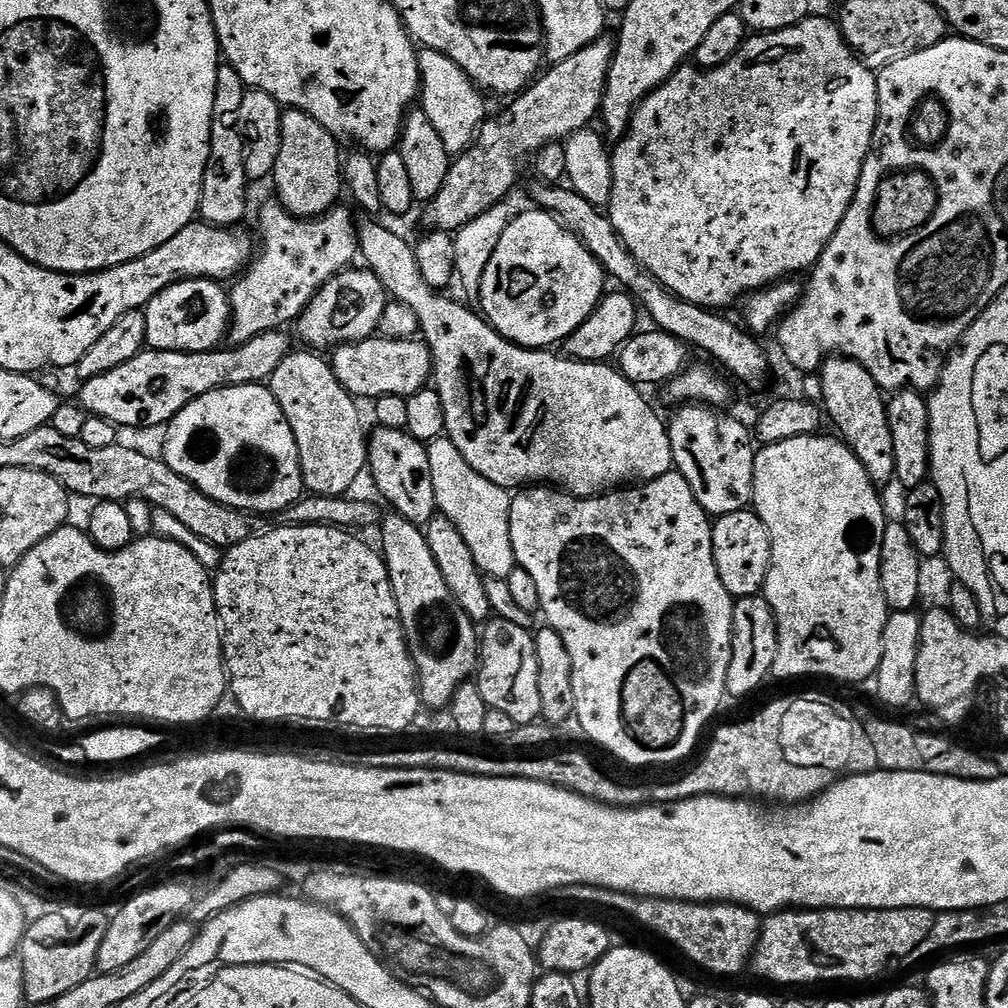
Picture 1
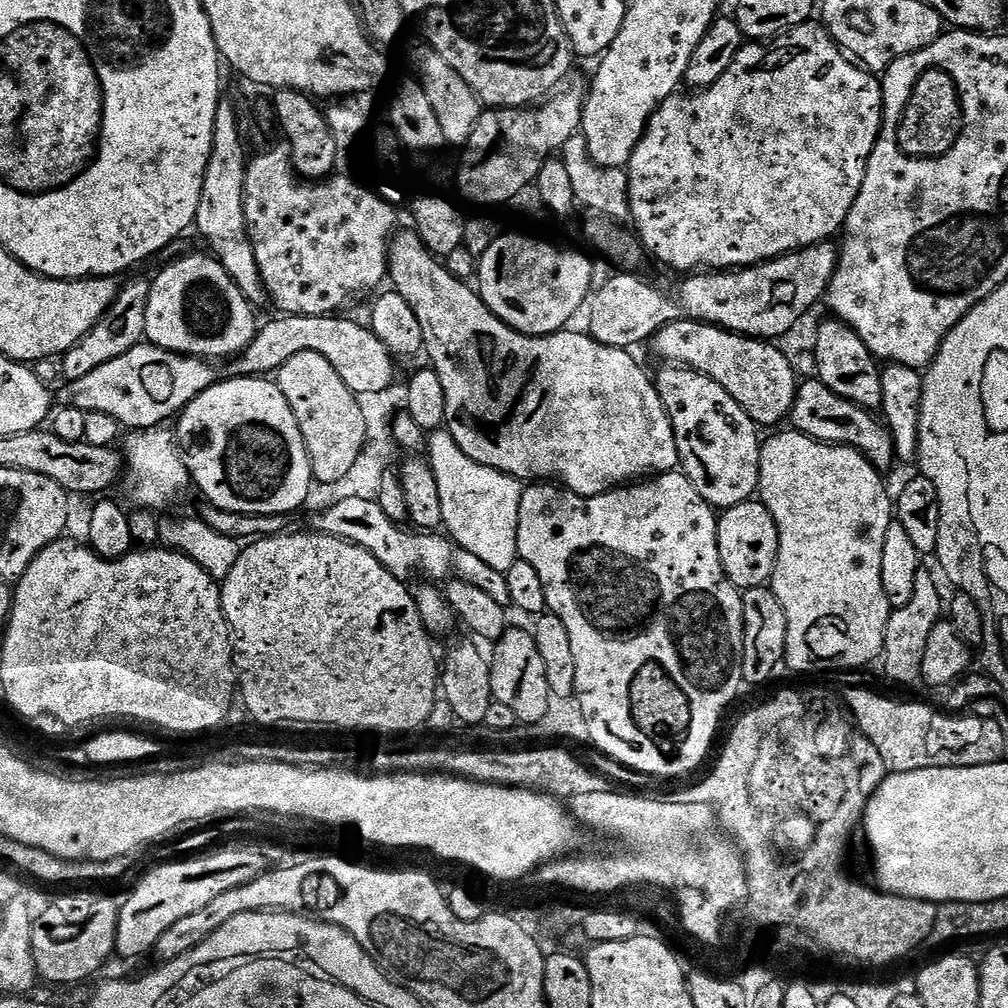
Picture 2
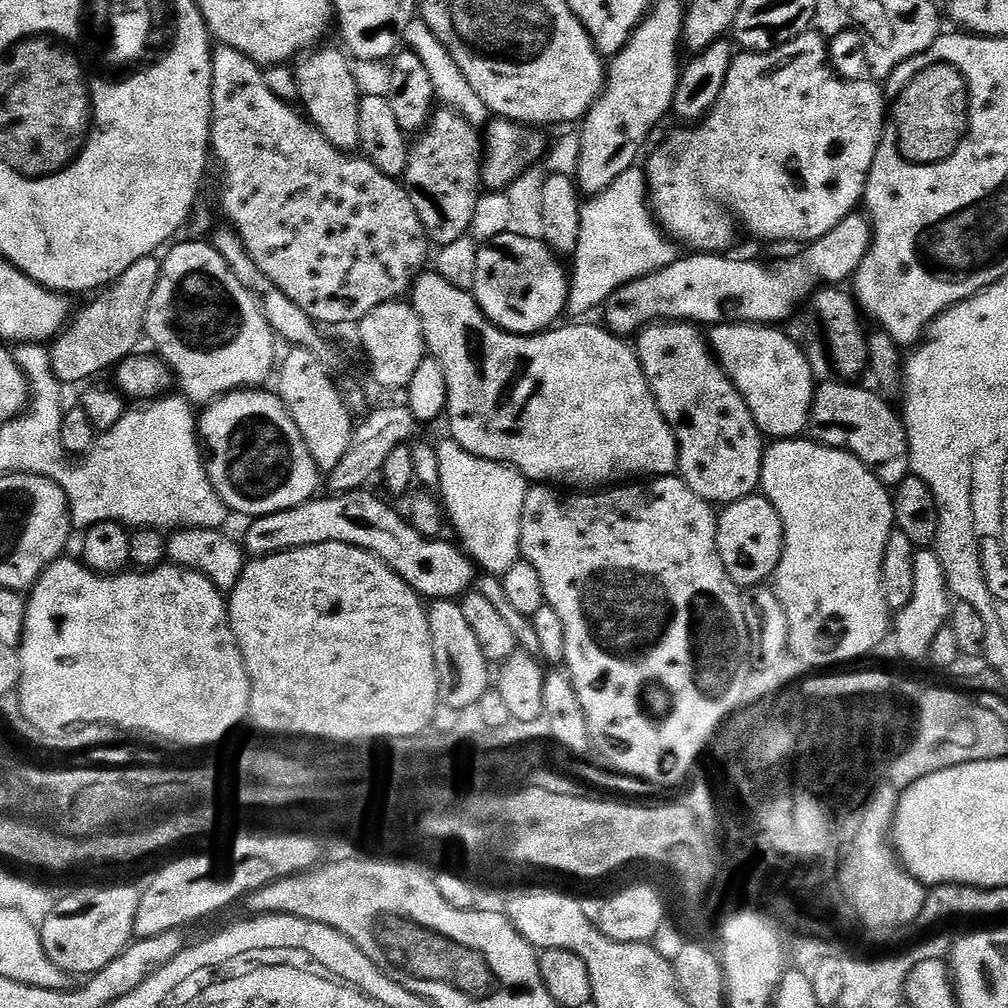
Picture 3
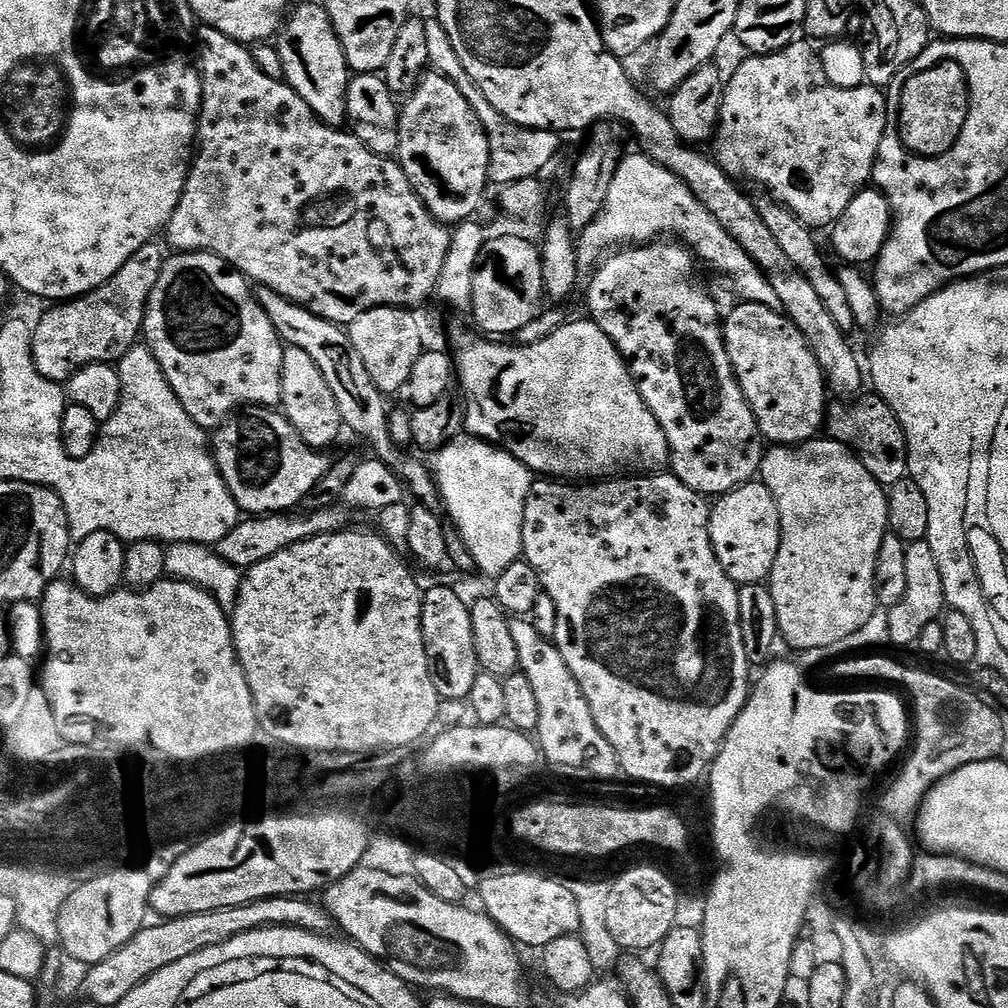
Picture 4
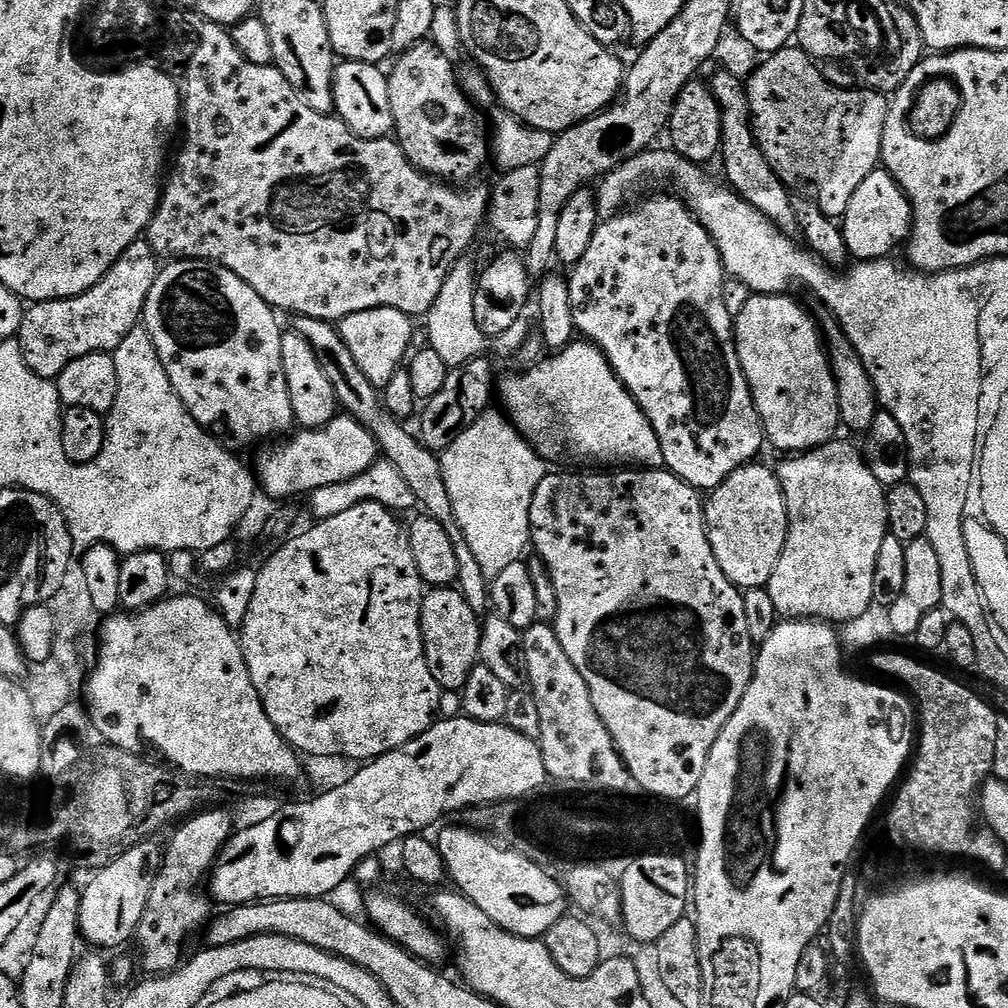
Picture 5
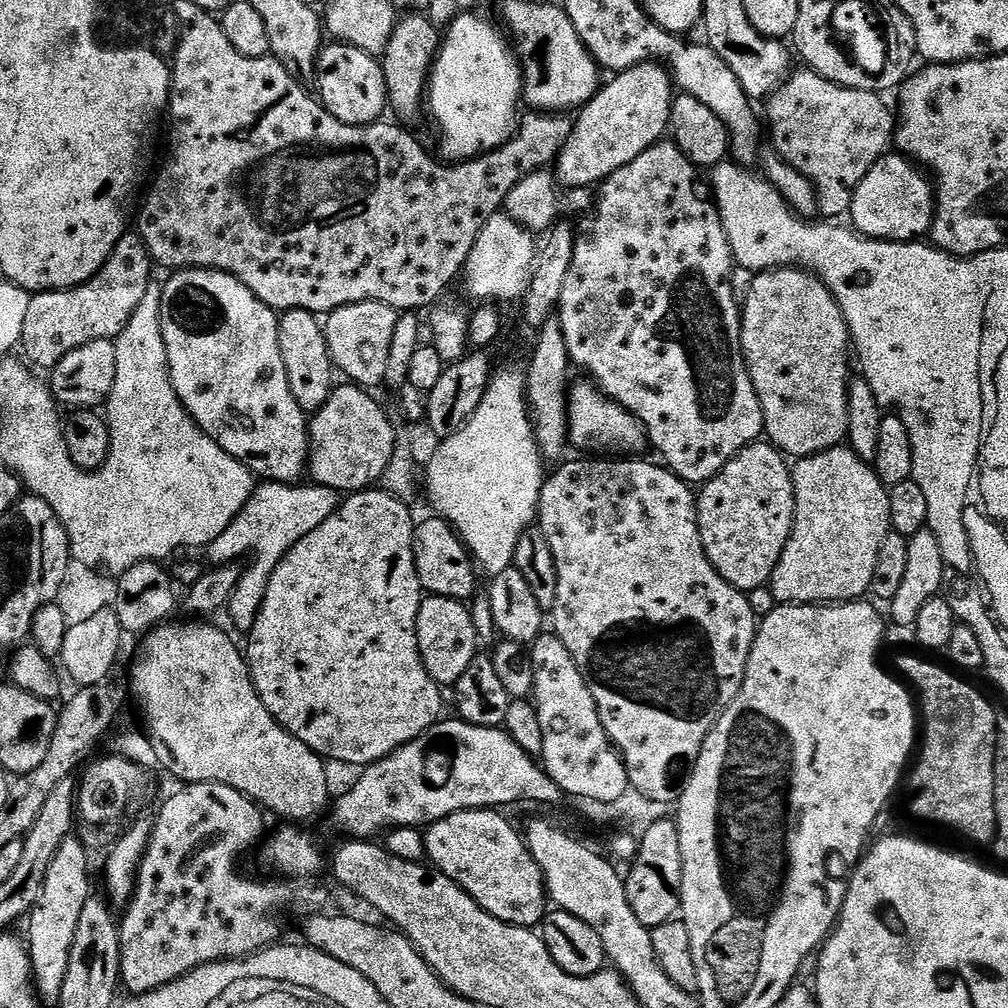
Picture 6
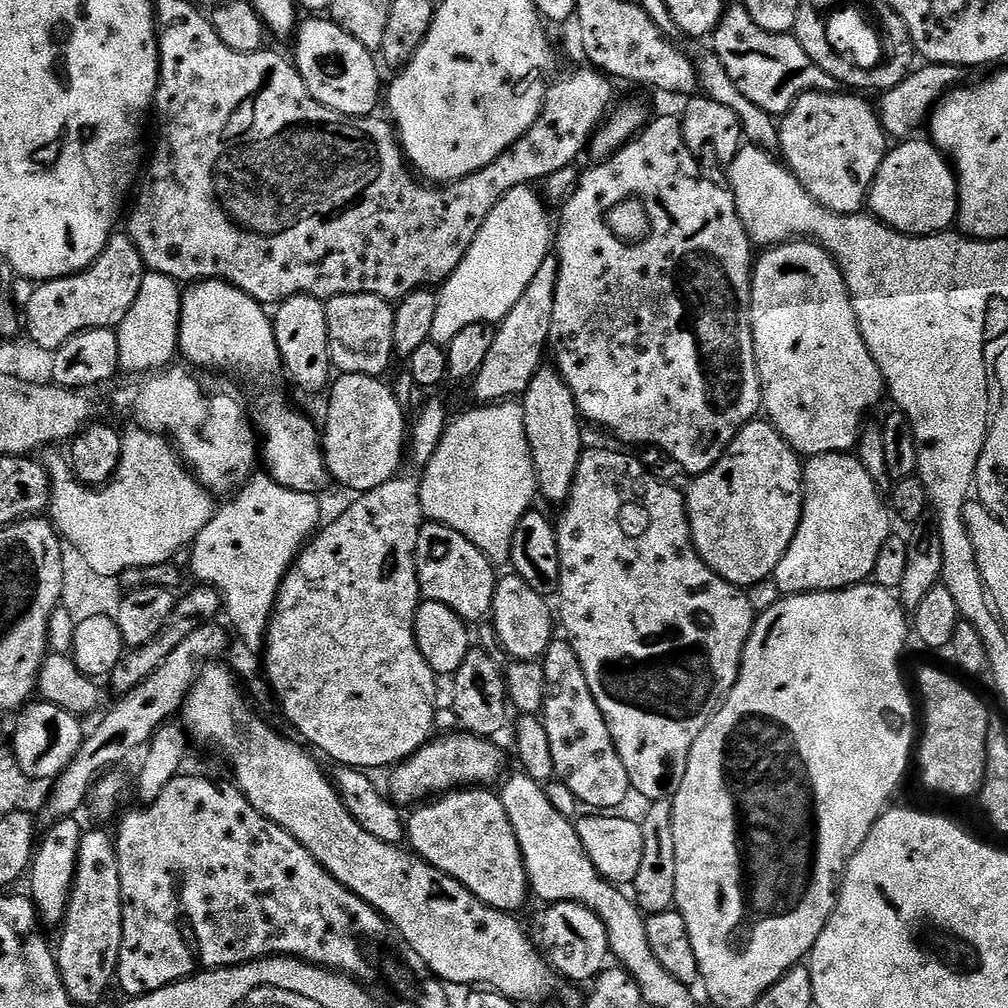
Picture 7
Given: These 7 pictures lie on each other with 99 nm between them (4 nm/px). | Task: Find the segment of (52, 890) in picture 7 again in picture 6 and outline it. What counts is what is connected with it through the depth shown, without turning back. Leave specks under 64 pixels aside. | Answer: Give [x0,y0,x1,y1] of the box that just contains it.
[26,834,93,1005]

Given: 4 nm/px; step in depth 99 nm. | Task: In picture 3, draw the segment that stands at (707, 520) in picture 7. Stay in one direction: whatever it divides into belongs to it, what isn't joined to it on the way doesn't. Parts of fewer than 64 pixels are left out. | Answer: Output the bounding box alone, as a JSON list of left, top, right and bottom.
[716,494,784,589]

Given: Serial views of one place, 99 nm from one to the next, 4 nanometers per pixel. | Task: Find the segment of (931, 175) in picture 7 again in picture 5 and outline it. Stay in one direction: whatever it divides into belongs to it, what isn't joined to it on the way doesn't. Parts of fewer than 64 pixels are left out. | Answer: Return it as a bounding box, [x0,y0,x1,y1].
[842,166,912,260]

